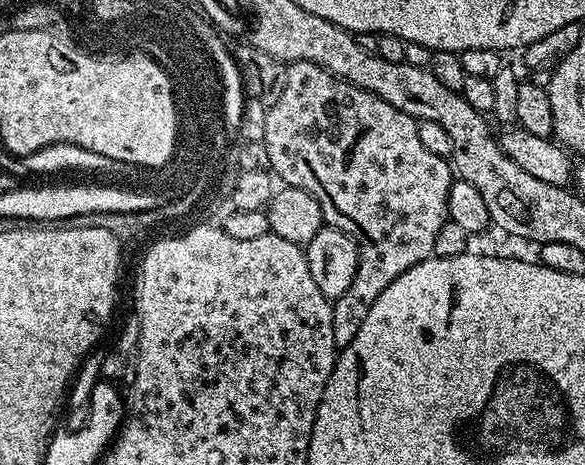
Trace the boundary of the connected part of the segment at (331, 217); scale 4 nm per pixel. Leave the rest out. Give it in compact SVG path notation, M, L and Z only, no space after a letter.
M305 60L291 61L285 67L282 94L278 94L278 102L274 102L274 106L267 108L266 132L262 143L262 152L263 150L268 155L269 165L267 164L267 167L279 179L281 176L284 179L281 181L287 187L301 188L309 192L322 210L325 225L345 232L356 241L360 249L360 261L356 267L354 282L350 286L350 290L346 290L346 294L342 294L337 300L332 301L334 342L337 349L345 348L347 344L354 342L358 330L362 327L362 322L366 322L366 314L370 314L370 306L374 306L374 302L378 302L378 294L382 294L382 290L386 290L386 286L390 286L390 282L394 282L394 278L398 278L398 274L406 274L406 270L410 270L410 266L427 260L429 256L433 255L434 242L438 238L442 226L448 220L448 195L452 189L454 169L445 157L430 154L430 150L426 150L426 146L422 146L422 141L418 139L418 123L412 117L402 114L402 110L390 106L390 102L382 102L382 98L378 98L350 82L339 80L338 77L327 72L322 66Z

